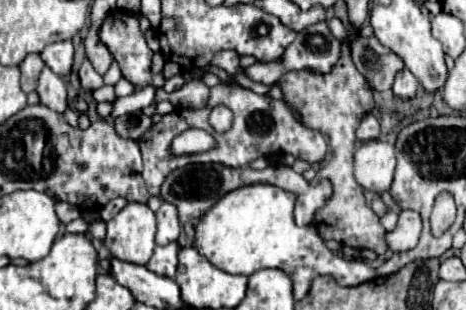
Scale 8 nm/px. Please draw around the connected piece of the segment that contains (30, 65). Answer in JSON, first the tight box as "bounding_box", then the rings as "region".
{"bounding_box":[19,53,45,93],"region":[[[31,53],[25,57],[25,61],[19,65],[21,69],[21,89],[25,93],[31,93],[37,89],[37,79],[41,69],[45,67],[45,63],[41,61],[41,57],[37,53]]]}

